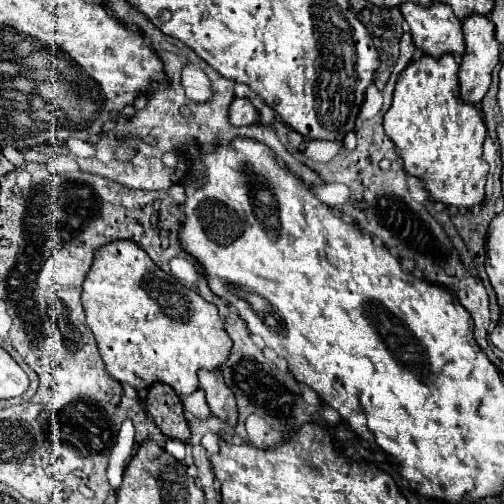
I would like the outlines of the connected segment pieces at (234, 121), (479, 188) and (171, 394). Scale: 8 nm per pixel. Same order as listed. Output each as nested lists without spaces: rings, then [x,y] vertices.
[[[233,99],[233,103],[229,105],[229,123],[233,127],[257,123],[257,111],[249,99]]]
[[[423,55],[419,61],[409,63],[397,79],[395,93],[393,93],[393,105],[385,113],[383,129],[385,129],[385,135],[399,149],[405,173],[421,179],[423,187],[427,189],[433,201],[439,201],[447,207],[471,209],[475,205],[481,205],[485,199],[485,181],[487,181],[489,165],[483,159],[483,143],[487,137],[487,129],[485,129],[483,117],[477,111],[477,107],[465,105],[459,99],[457,69],[459,65],[453,55],[443,55],[441,59]]]
[[[157,383],[147,389],[145,411],[153,417],[157,427],[163,431],[165,437],[187,441],[189,439],[189,425],[183,413],[181,397],[167,385]]]

